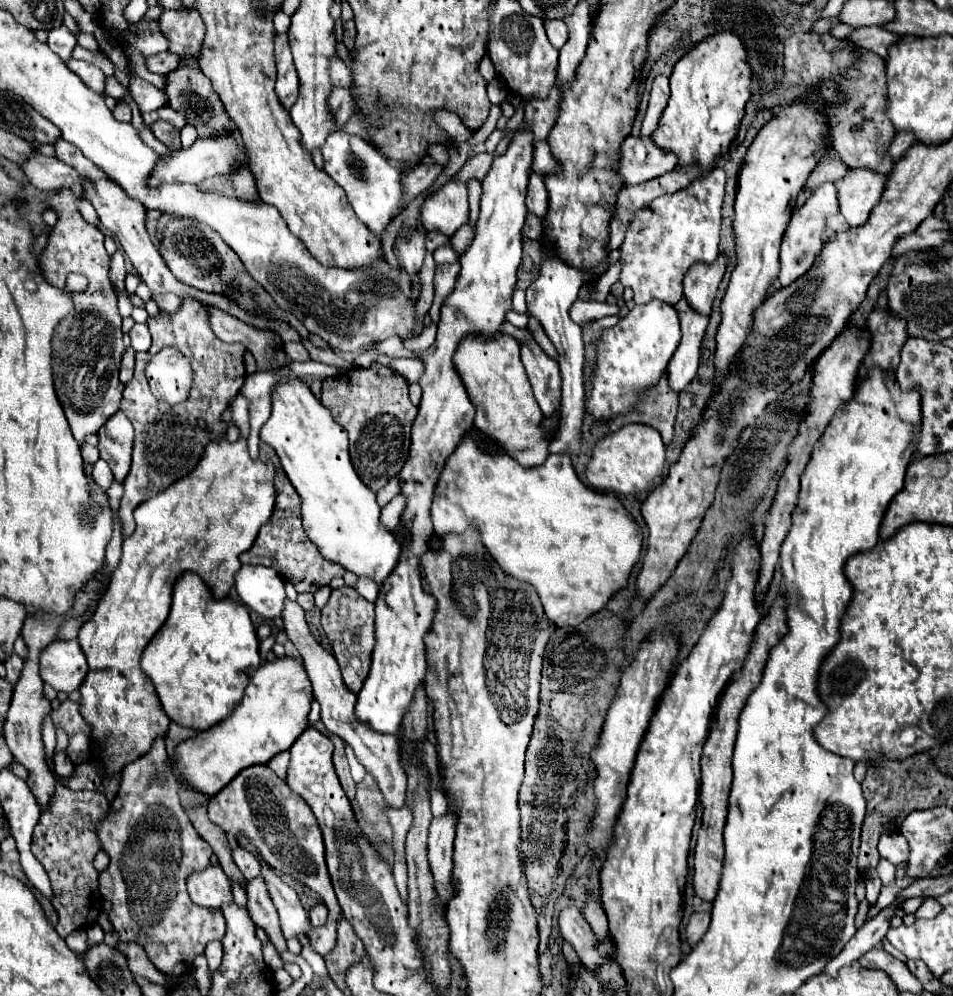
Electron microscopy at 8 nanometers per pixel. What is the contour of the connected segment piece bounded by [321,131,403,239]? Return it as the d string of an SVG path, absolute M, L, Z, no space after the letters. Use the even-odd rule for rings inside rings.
M335 131L327 137L323 149L325 171L327 175L345 189L347 201L353 207L357 219L379 239L383 237L387 225L401 213L403 209L403 171L395 167L379 149L371 143L349 135L345 131Z

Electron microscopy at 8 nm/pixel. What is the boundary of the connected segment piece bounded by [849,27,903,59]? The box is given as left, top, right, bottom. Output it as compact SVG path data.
M859 27L849 35L849 39L853 43L857 43L859 47L865 47L865 49L869 49L869 51L873 51L879 57L885 59L887 57L887 47L901 41L903 37L891 33L883 27Z

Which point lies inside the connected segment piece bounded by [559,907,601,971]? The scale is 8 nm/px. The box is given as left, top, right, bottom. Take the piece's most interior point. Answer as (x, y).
(573, 927)

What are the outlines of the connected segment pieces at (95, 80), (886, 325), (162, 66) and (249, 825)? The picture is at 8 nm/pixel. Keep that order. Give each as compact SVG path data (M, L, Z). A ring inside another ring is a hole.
M69 59L67 61L67 67L73 71L73 73L77 73L81 79L83 79L83 83L87 85L87 87L91 87L93 91L97 91L97 93L103 93L105 91L105 73L99 69L99 67L95 67L95 65L91 65L91 63L87 63L87 61L77 61L77 59Z
M875 309L867 319L867 331L871 333L871 349L865 357L863 367L893 371L899 363L899 351L909 337L905 321L889 315L889 311Z
M157 53L157 55L151 55L147 57L145 61L147 69L151 73L159 73L159 75L167 75L169 71L175 71L175 67L179 65L179 57L173 55L173 53Z
M253 765L243 769L227 787L213 795L207 807L209 819L227 835L247 837L255 845L257 853L265 859L265 863L269 863L273 869L289 873L291 877L309 885L321 895L325 907L329 909L329 920L323 926L317 927L313 935L309 935L309 941L311 947L321 957L325 957L335 947L335 927L341 915L341 907L337 903L331 877L327 873L321 829L307 803L303 803L299 795L289 791L285 779L279 779L275 771L271 771L267 765Z

